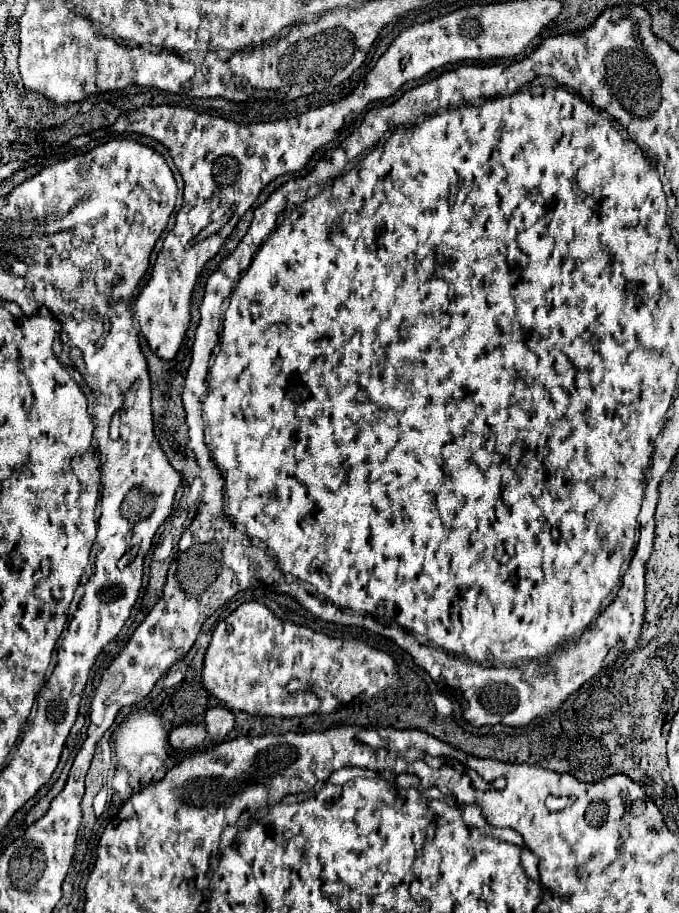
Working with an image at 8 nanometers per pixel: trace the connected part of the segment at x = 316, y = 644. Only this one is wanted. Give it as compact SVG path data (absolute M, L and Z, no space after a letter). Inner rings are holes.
M259 602L241 604L217 624L205 652L201 676L205 689L229 710L286 718L330 714L359 694L373 696L389 688L389 682L399 682L399 676L395 676L395 660L387 652L375 650L359 640L329 638L311 628L305 630L301 625L279 620ZM323 674L329 678L329 692L325 694L313 688L299 688L297 692L285 690L291 678L319 682ZM283 704L289 706L289 710Z

